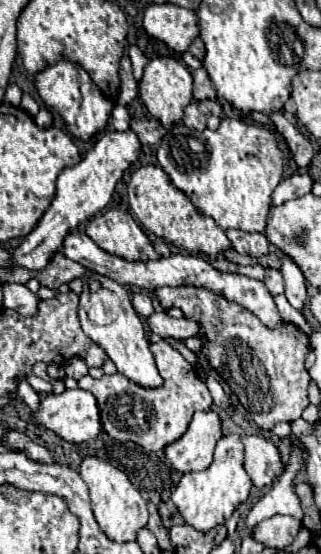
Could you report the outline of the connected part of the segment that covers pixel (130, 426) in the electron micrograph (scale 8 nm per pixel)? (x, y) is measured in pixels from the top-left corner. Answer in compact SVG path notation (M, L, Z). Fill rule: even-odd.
M160 340L158 344L152 344L152 354L156 358L160 376L164 378L164 384L160 388L146 390L128 382L128 378L118 372L112 376L102 376L100 380L94 380L92 376L78 380L82 390L88 390L96 396L104 430L116 440L130 440L140 444L146 452L164 450L168 444L178 440L188 430L196 406L200 406L200 410L210 410L212 406L206 384L196 376L194 368L178 350L174 350L166 340Z

